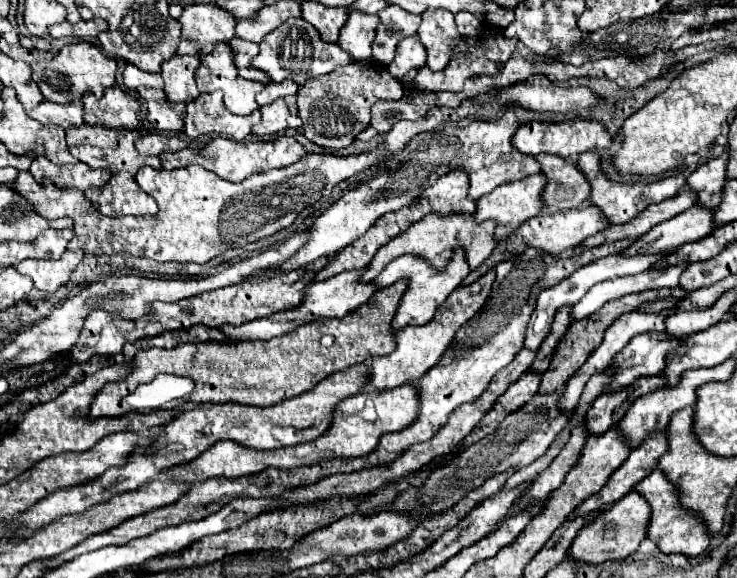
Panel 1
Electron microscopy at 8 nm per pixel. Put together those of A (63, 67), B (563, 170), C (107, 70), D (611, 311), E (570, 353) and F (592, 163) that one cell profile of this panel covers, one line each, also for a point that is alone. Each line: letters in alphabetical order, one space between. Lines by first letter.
A C
B
D E
F

